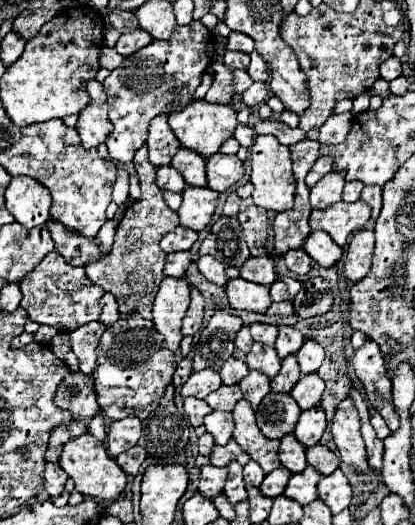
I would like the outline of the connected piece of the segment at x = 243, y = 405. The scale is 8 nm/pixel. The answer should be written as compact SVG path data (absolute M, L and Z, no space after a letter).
M241 399L235 409L233 409L233 421L235 421L235 431L233 431L233 439L241 445L241 449L245 453L251 455L251 459L255 459L265 473L281 467L279 457L277 457L277 449L279 449L279 441L267 439L255 423L255 411L251 409L251 405Z

